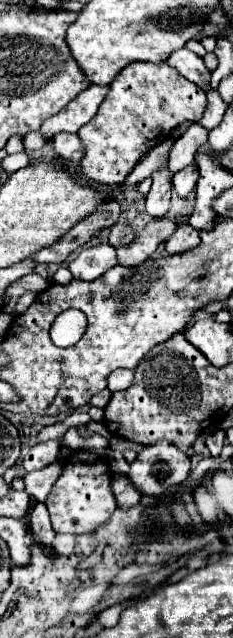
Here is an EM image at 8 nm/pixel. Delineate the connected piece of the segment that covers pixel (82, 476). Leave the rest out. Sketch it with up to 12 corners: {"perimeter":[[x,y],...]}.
{"perimeter":[[77,451],[45,505],[57,533],[91,533],[117,509],[107,459]]}

